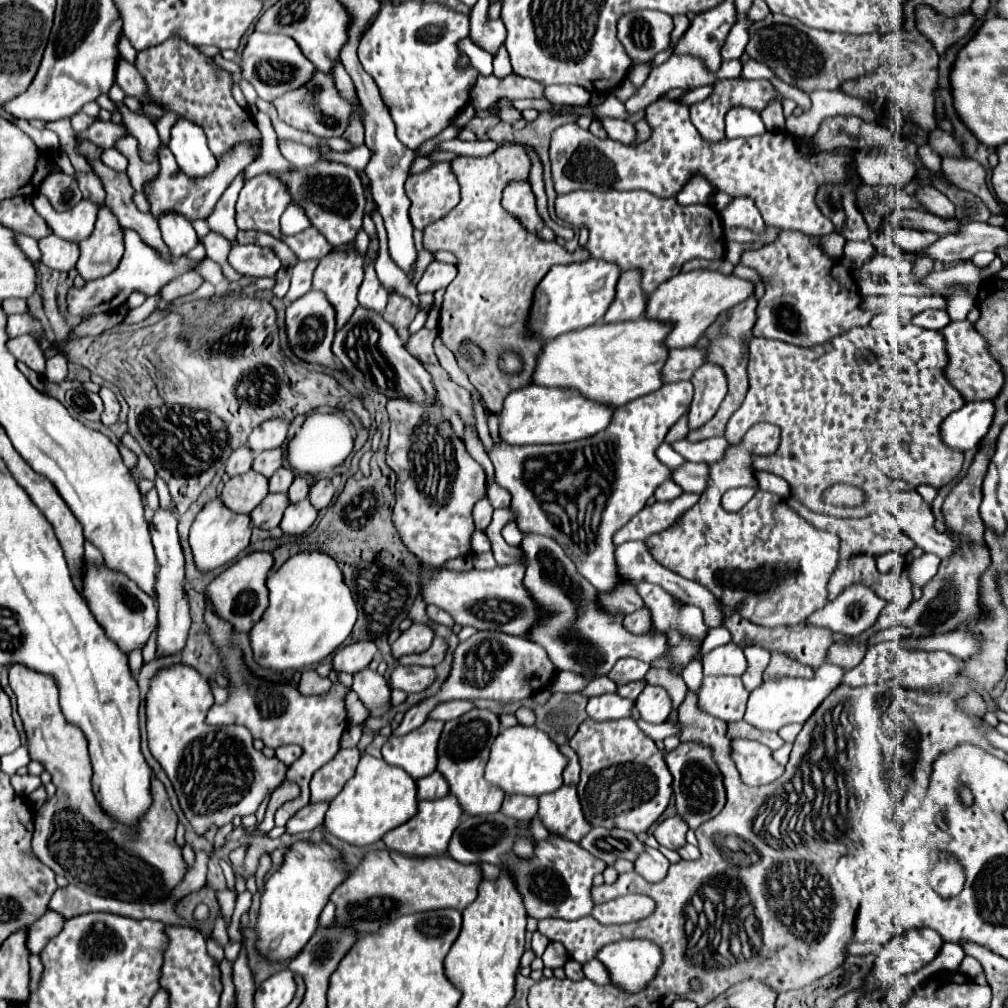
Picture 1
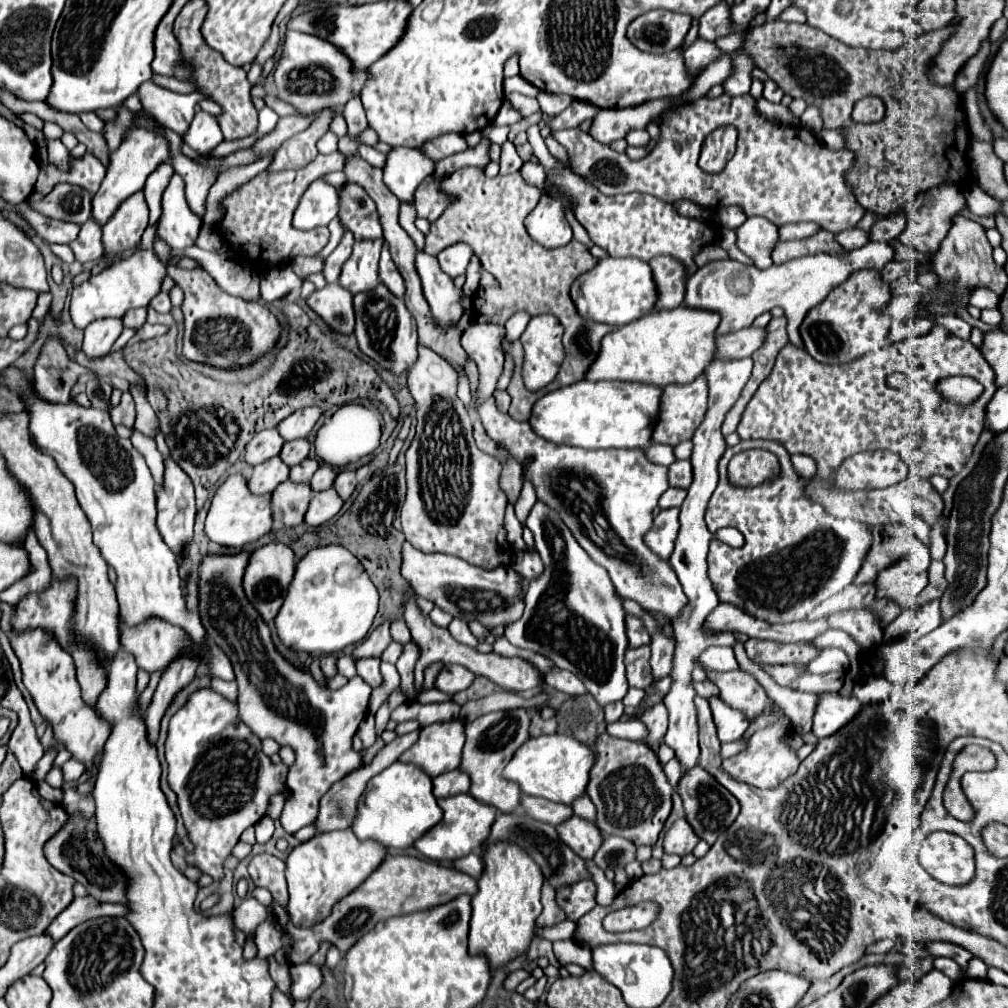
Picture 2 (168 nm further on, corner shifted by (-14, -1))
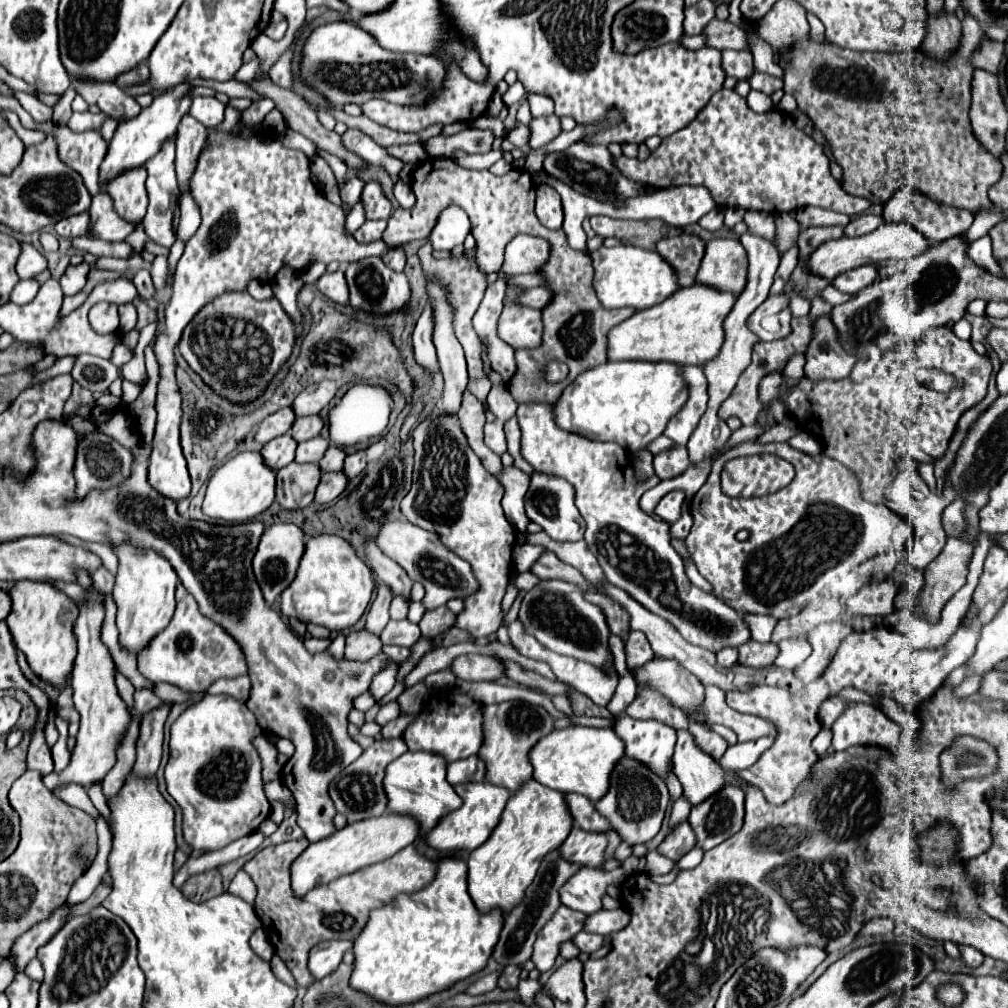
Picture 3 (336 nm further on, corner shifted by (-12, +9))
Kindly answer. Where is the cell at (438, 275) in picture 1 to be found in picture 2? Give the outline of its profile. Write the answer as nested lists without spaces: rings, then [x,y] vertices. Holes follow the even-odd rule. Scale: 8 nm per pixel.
[[[454,243],[436,255],[442,271],[452,279],[466,273],[470,257],[472,257],[472,249],[468,243]]]

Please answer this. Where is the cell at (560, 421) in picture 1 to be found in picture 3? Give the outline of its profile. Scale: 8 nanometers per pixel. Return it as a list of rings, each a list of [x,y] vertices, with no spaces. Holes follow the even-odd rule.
[[[608,361],[594,369],[588,369],[576,377],[560,395],[560,399],[554,403],[552,413],[554,421],[560,429],[568,433],[582,435],[590,441],[616,441],[618,445],[624,445],[630,453],[644,451],[648,445],[662,435],[668,419],[684,405],[686,401],[686,389],[684,381],[680,377],[680,367],[672,363],[644,363],[644,361]],[[638,425],[646,425],[646,431],[640,431]]]

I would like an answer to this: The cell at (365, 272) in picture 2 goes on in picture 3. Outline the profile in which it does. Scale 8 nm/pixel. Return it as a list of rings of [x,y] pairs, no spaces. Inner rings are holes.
[[[366,221],[366,223],[354,233],[354,239],[356,239],[358,243],[372,243],[372,241],[382,239],[384,229],[386,229],[386,221]]]

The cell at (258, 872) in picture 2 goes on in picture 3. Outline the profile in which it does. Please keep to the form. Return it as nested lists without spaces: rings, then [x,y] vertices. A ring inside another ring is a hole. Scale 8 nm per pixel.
[[[300,839],[266,847],[242,867],[258,887],[254,909],[258,919],[262,921],[264,933],[268,935],[276,953],[282,957],[300,987],[308,987],[310,983],[314,983],[306,967],[308,951],[312,949],[312,945],[328,939],[352,941],[366,925],[368,913],[372,909],[388,905],[388,901],[392,901],[400,893],[416,893],[430,885],[436,877],[436,865],[424,855],[416,853],[414,845],[408,845],[384,863],[374,863],[370,867],[358,869],[350,875],[340,877],[338,881],[308,891],[308,895],[302,899],[296,899],[290,889],[290,863],[306,845],[308,841]]]

